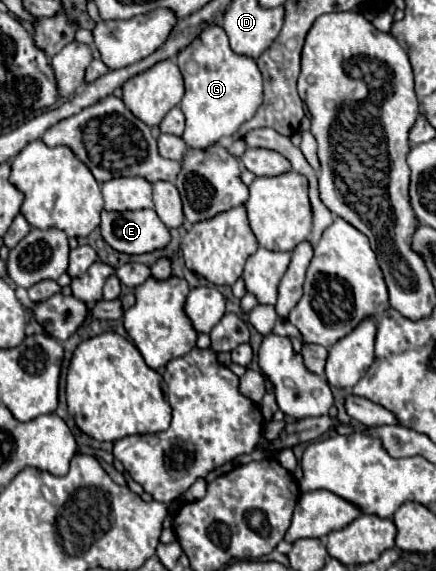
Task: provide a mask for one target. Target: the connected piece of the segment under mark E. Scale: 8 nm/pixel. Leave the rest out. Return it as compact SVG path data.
M153 209L101 211L101 235L115 251L143 255L169 245L169 229Z

